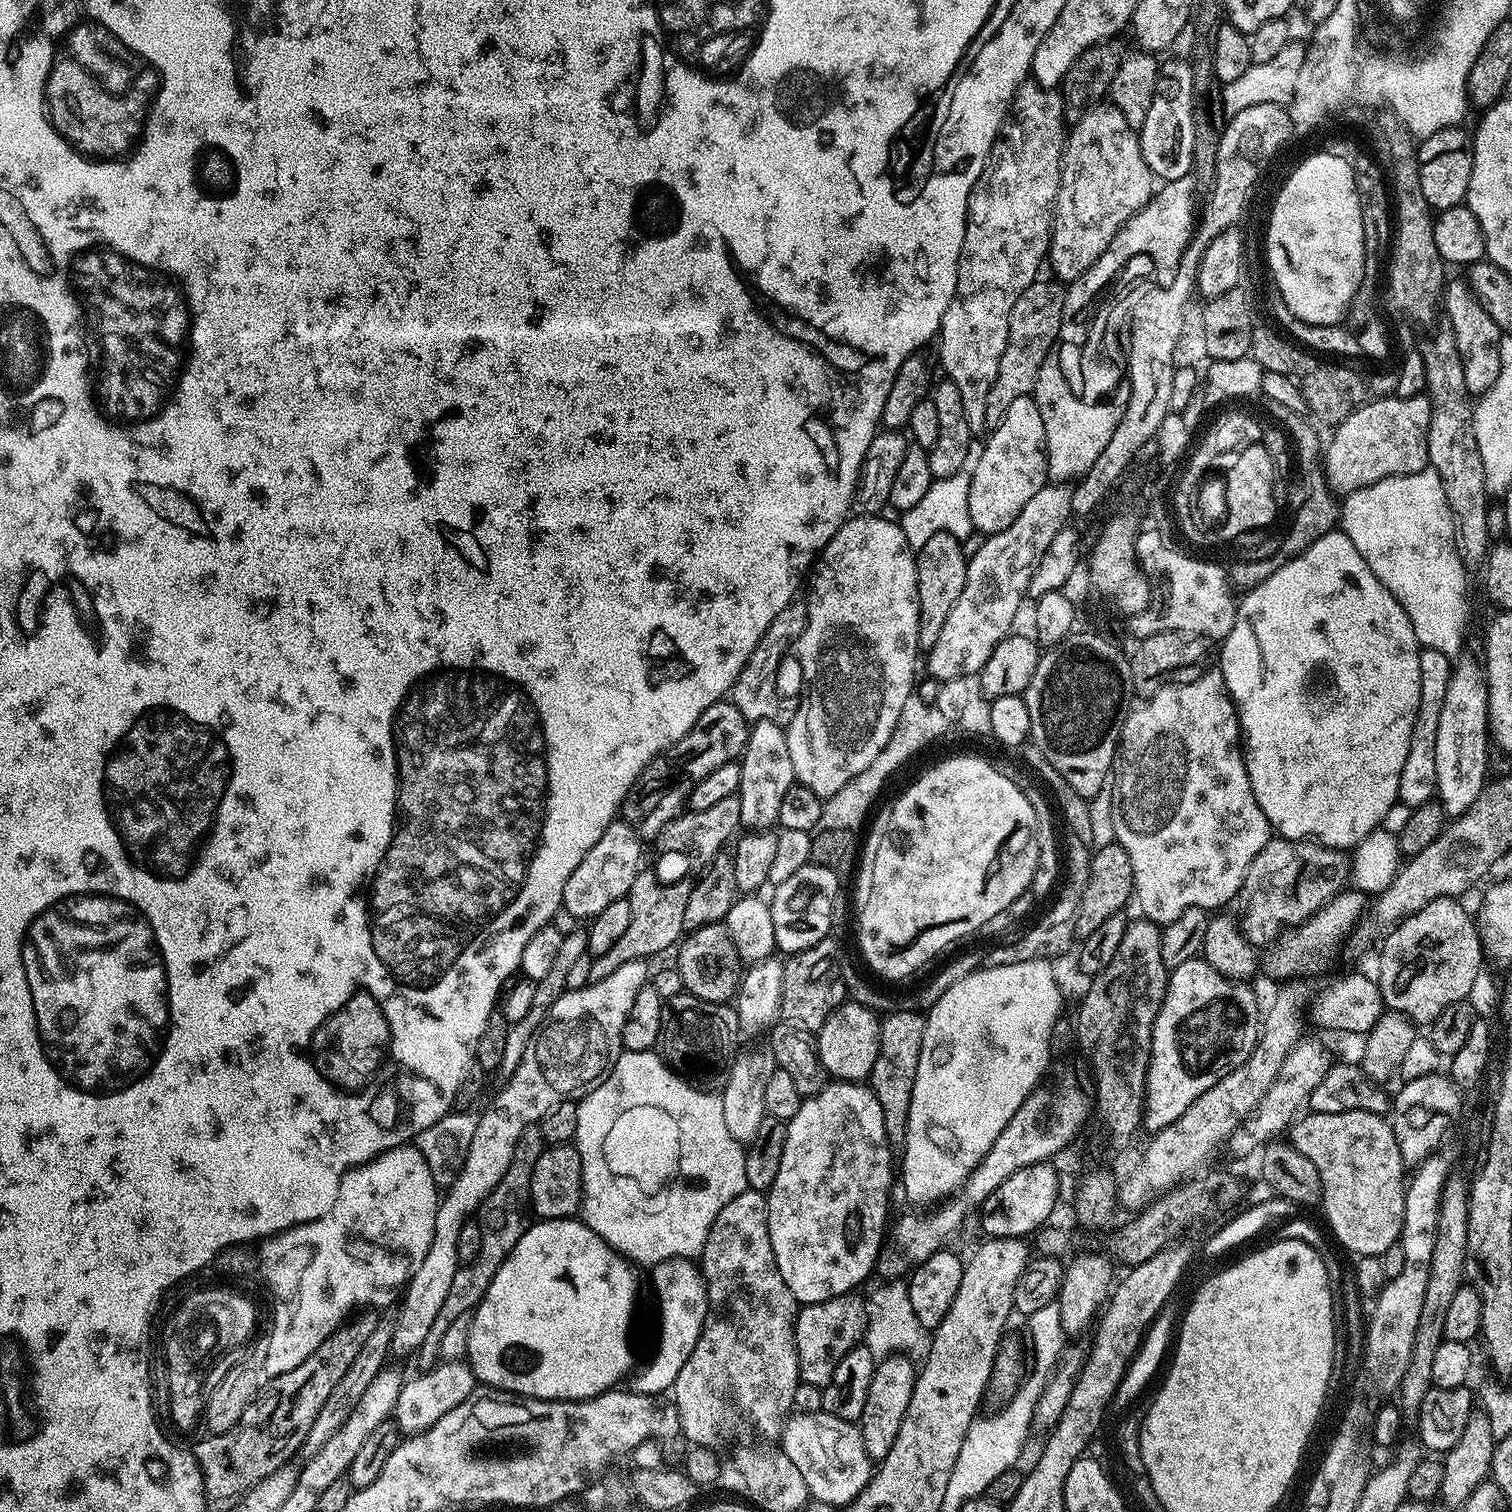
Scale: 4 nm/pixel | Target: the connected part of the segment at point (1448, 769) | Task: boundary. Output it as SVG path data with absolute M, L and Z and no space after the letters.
M1460 658L1455 661L1450 678L1450 686L1446 690L1446 702L1442 706L1442 715L1438 717L1438 742L1434 742L1434 770L1436 771L1436 790L1438 793L1439 803L1443 804L1444 811L1449 817L1455 818L1462 815L1468 807L1478 798L1480 791L1483 790L1486 783L1484 775L1488 772L1488 748L1490 749L1490 733L1488 731L1488 678L1484 675L1484 669L1481 661L1464 660Z

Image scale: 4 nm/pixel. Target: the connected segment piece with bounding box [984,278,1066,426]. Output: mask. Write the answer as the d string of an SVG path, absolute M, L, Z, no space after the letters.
M1038 278L1014 302L1014 310L1008 315L1008 345L998 362L996 380L990 386L990 394L986 398L985 425L995 426L1010 410L1010 402L1019 396L1027 396L1035 389L1038 370L1042 370L1042 362L1053 351L1052 343L1057 343L1058 333L1062 328L1064 315L1063 283L1055 279Z

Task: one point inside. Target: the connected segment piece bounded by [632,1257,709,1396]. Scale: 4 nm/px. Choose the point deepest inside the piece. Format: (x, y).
(682, 1293)

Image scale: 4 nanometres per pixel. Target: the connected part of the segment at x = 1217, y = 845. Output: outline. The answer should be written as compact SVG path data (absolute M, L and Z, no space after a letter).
M1209 667L1194 682L1167 684L1165 688L1160 688L1141 704L1144 704L1141 708L1134 709L1133 707L1125 715L1124 725L1120 728L1120 743L1116 746L1114 779L1110 784L1110 792L1112 788L1112 796L1116 799L1116 816L1124 828L1117 830L1114 840L1115 843L1121 844L1126 854L1130 854L1135 903L1140 903L1140 908L1144 911L1141 913L1147 919L1163 926L1174 922L1187 908L1220 910L1223 909L1220 908L1223 904L1228 904L1231 900L1233 903L1240 895L1240 887L1250 862L1254 862L1254 858L1262 850L1262 846L1266 846L1270 838L1270 825L1266 814L1262 814L1262 806L1258 806L1254 798L1254 790L1250 786L1250 778L1244 765L1240 719L1236 717L1236 705L1232 703L1232 698L1228 695L1228 687L1219 667Z

